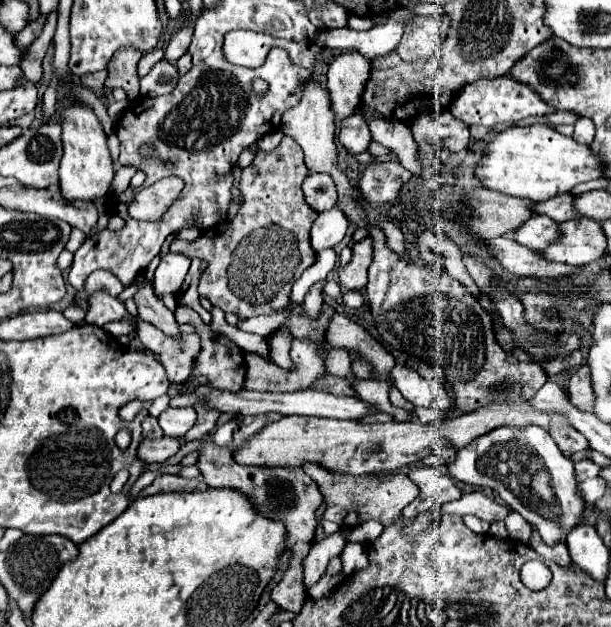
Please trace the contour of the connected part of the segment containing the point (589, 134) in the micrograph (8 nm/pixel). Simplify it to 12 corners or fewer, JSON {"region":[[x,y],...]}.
{"region":[[581,117],[575,123],[573,139],[591,143],[595,137],[593,121]]}

